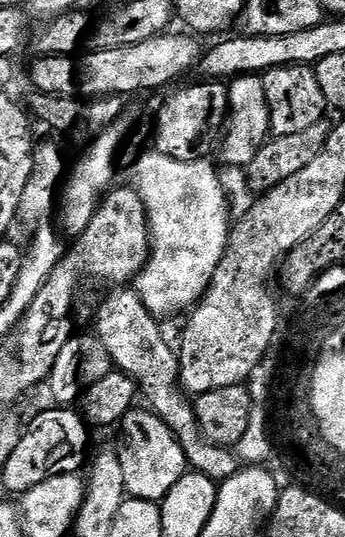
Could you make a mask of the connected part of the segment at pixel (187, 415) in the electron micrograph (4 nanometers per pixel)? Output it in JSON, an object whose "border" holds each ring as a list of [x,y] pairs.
{"border":[[[116,287],[109,293],[112,294],[101,303],[100,310],[96,313],[96,340],[108,352],[115,368],[133,377],[143,400],[145,397],[152,412],[162,418],[166,427],[170,427],[189,466],[217,483],[230,479],[238,468],[237,454],[231,448],[213,445],[200,430],[193,402],[180,386],[180,359],[177,350],[168,346],[168,341],[160,330],[161,322],[144,306],[135,288]]]}

